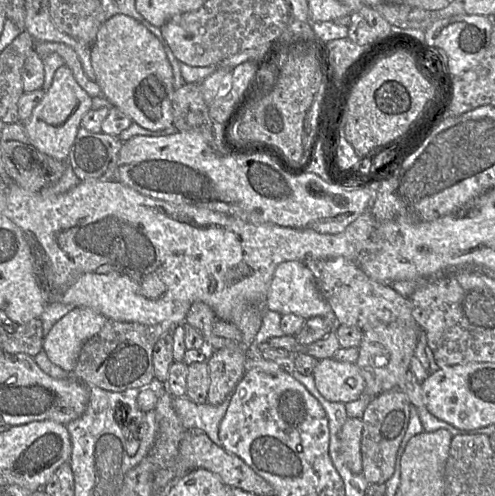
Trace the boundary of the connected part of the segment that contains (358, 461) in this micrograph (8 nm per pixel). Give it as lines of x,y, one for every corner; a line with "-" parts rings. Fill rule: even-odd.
347,418
339,431
340,454
346,466
356,475
362,472
362,419

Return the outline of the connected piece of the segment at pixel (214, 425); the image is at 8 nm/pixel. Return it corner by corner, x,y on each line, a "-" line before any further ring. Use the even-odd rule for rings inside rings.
185,396
173,397
173,406
186,430
200,430
220,445
218,431
229,405
229,399
221,404
198,404

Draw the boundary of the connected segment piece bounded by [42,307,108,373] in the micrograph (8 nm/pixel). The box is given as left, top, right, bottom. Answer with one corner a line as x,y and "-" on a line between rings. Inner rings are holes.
75,307
44,336
42,350
53,364
72,373
83,344
101,330
107,319
90,308

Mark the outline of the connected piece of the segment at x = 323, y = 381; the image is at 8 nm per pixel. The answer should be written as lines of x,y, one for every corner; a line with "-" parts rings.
325,358
320,360
312,376
319,393
330,402
349,403
365,396
365,379
356,363

